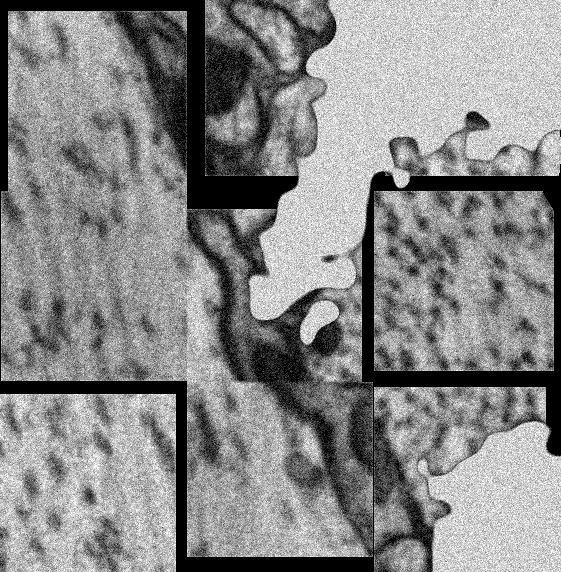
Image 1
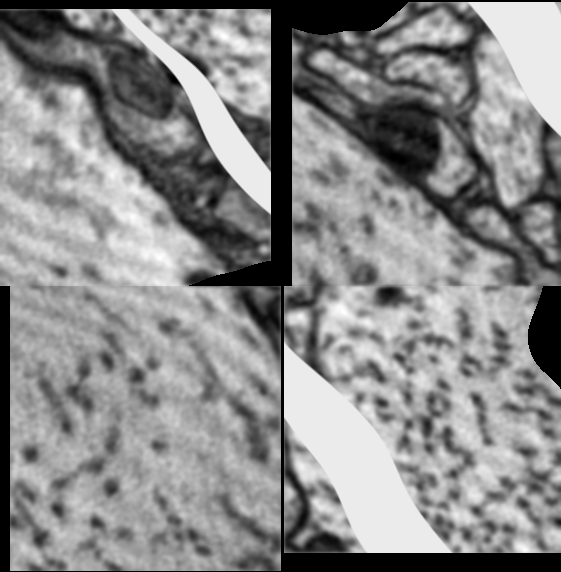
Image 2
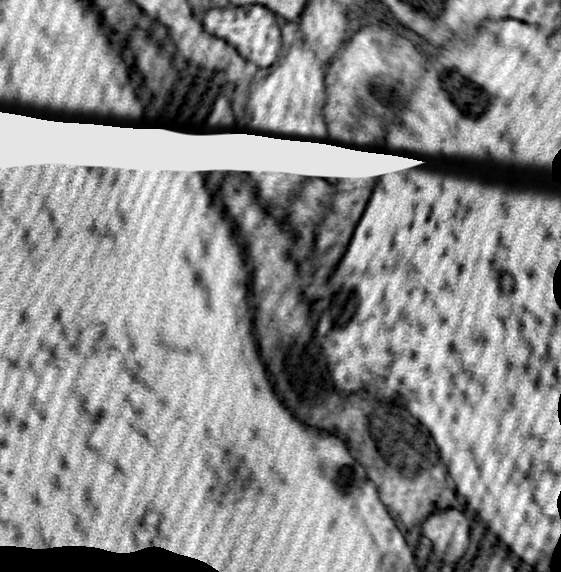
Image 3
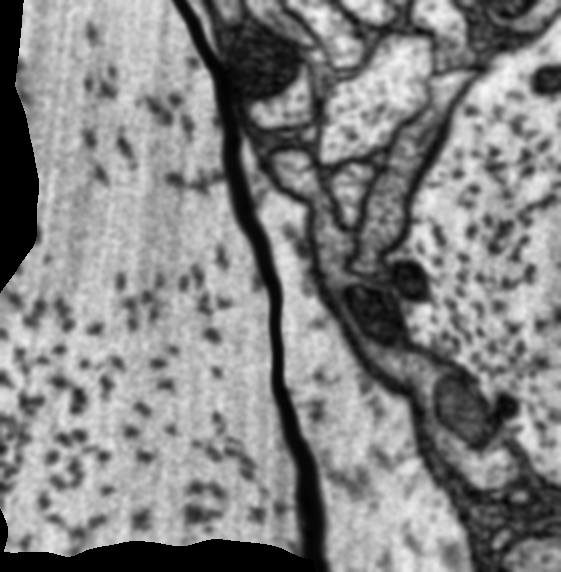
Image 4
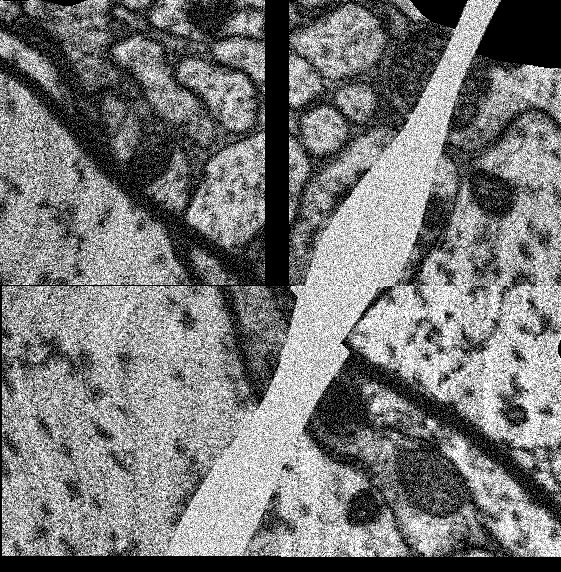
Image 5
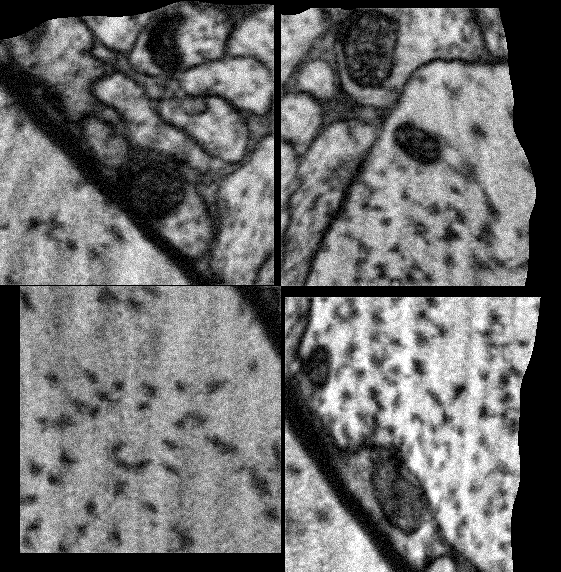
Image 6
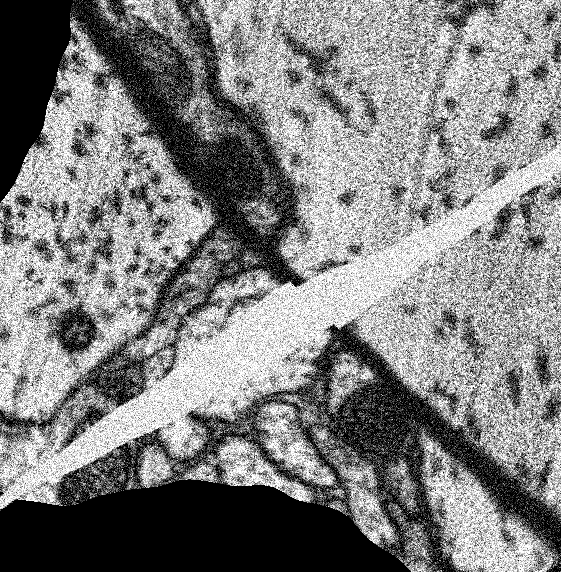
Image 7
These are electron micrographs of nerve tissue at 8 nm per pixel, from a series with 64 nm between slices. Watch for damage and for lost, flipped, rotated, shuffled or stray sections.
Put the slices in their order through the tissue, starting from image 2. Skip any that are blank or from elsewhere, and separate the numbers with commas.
2, 4, 7, 1, 6, 3, 5

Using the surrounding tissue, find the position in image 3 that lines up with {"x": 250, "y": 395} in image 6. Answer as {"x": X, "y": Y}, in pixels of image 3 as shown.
{"x": 197, "y": 368}

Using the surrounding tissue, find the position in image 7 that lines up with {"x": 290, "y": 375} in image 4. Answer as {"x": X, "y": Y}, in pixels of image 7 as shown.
{"x": 330, "y": 117}

